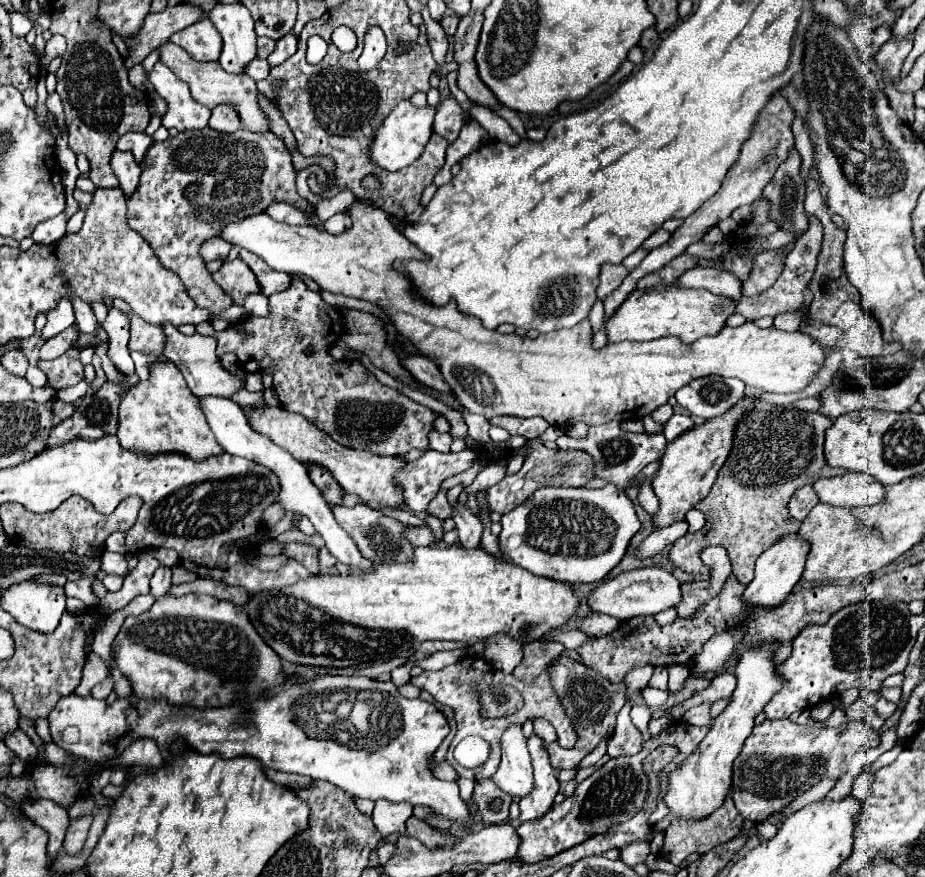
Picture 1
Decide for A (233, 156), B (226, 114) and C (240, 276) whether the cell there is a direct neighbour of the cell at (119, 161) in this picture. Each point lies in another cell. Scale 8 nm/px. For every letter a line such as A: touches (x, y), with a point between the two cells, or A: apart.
A: touches (138, 182)
B: apart
C: apart

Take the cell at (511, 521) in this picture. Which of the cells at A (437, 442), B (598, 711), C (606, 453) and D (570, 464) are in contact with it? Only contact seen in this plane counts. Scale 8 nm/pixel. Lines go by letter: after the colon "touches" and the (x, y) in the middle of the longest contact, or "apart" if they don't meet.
A: apart
B: apart
C: touches (616, 487)
D: touches (556, 486)

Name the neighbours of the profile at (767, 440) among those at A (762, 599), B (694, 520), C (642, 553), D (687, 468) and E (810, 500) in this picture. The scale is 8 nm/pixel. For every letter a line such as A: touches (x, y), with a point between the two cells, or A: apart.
A: touches (764, 551)
B: touches (705, 520)
C: touches (680, 538)
D: touches (726, 456)
E: touches (787, 507)

